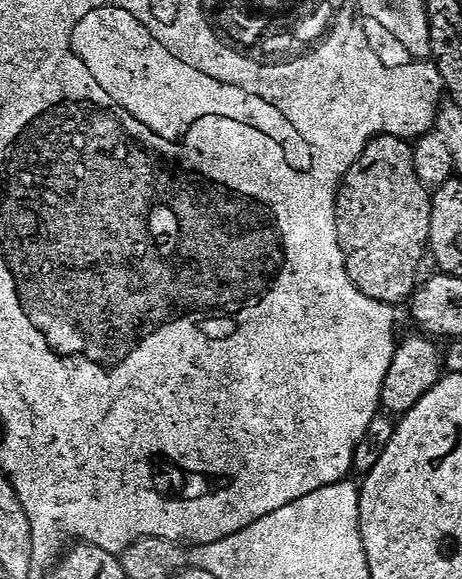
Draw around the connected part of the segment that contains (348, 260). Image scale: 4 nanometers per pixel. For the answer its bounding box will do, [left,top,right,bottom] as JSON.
[337,134,433,307]

